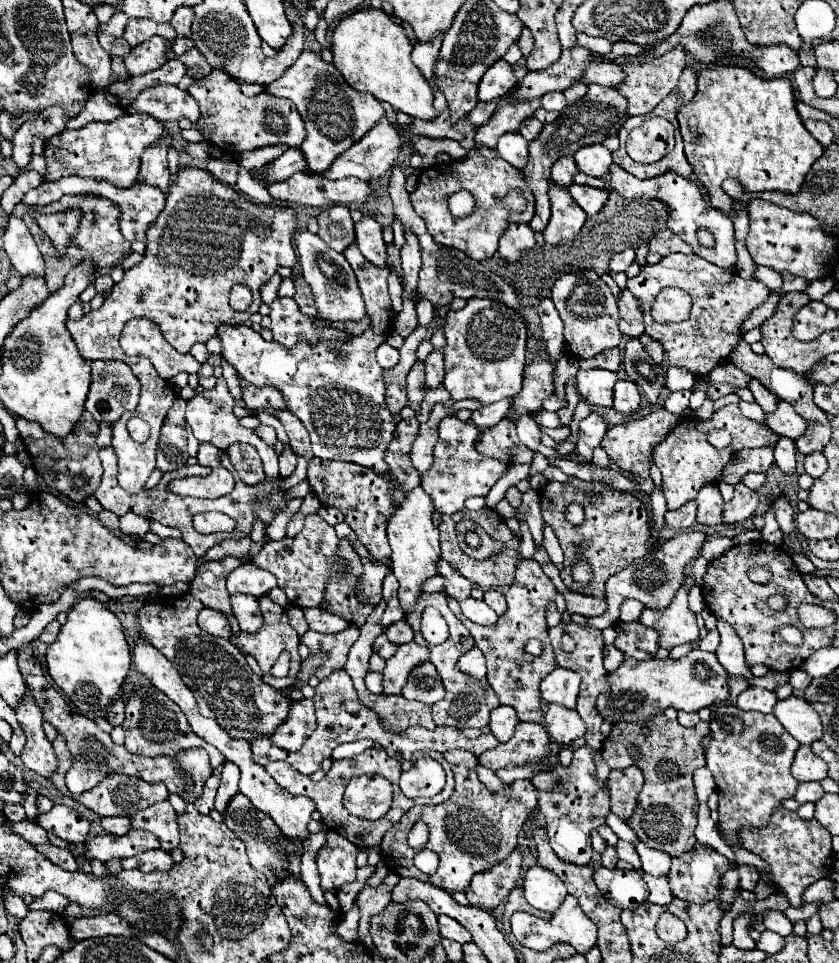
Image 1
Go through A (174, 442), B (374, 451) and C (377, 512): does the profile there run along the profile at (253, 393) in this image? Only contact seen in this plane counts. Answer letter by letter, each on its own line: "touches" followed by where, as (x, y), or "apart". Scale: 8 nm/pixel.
A: apart
B: touches (274, 387)
C: touches (278, 409)

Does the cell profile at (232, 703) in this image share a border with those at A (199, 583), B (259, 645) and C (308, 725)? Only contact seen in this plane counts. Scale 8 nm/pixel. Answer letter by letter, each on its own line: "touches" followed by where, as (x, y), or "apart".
A: touches (196, 598)
B: touches (269, 685)
C: touches (284, 720)

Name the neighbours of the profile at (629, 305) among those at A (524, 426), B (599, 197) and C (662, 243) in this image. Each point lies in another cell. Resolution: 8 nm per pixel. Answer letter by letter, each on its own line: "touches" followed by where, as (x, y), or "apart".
A: apart
B: apart
C: apart

